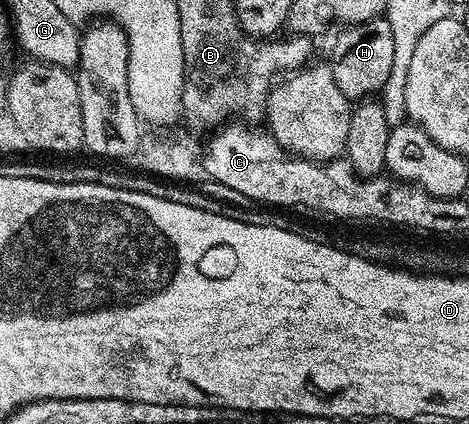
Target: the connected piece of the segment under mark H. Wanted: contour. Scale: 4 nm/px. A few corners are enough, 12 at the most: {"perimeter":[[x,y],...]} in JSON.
{"perimeter":[[386,18],[345,26],[330,66],[349,101],[380,93],[394,64]]}

